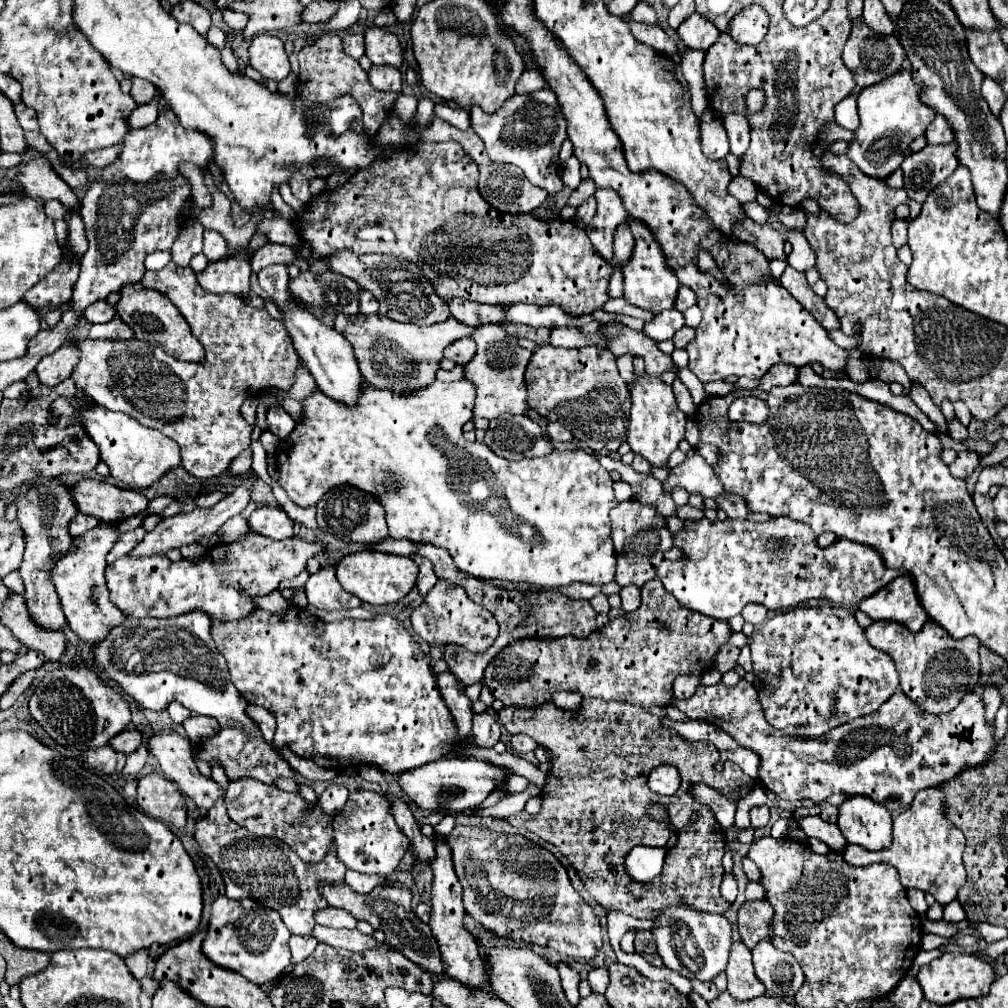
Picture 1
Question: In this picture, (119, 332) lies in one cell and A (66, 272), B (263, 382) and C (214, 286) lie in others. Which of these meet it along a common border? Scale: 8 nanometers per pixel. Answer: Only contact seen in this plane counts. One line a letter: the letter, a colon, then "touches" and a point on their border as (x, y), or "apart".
A: apart
B: touches (110, 338)
C: apart

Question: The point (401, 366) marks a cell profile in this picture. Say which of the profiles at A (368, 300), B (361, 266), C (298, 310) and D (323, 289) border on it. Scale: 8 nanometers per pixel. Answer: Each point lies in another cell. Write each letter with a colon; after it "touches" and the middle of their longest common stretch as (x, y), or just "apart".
A: touches (369, 313)
B: touches (396, 319)
C: touches (353, 352)
D: touches (347, 314)

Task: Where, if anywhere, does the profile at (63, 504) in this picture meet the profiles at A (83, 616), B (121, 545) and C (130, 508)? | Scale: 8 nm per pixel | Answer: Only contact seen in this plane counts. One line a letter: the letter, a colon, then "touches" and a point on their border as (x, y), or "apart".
A: touches (56, 593)
B: apart
C: touches (73, 499)

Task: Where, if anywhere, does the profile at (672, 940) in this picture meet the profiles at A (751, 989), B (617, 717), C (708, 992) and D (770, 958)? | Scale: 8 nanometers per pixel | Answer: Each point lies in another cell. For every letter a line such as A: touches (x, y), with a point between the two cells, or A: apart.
A: touches (728, 956)
B: touches (690, 907)
C: touches (699, 979)
D: apart

